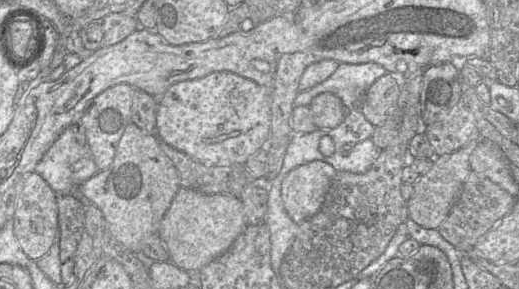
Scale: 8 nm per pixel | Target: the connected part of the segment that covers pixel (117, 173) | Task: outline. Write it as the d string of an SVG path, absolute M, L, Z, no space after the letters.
M130 122L119 140L112 164L83 182L77 193L82 200L95 204L103 213L114 237L127 249L137 253L142 251L144 239L158 235L161 221L180 187L178 171L161 150L158 136L149 134Z

